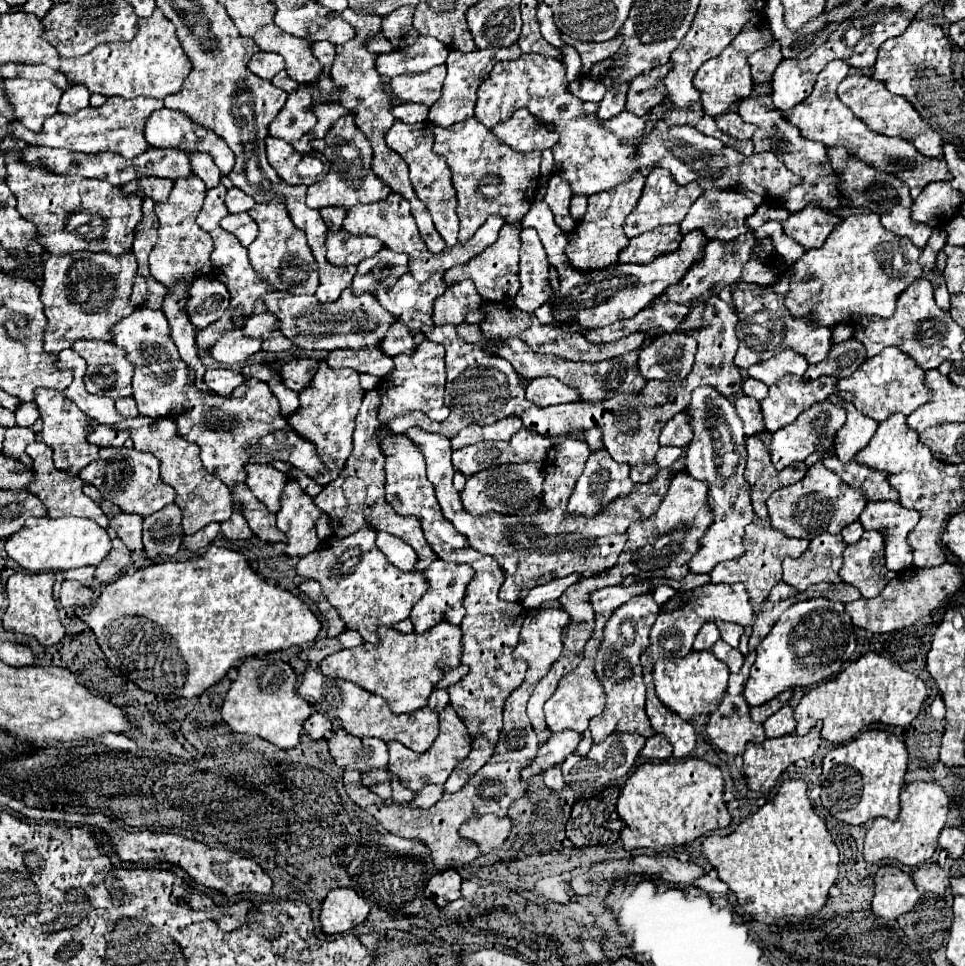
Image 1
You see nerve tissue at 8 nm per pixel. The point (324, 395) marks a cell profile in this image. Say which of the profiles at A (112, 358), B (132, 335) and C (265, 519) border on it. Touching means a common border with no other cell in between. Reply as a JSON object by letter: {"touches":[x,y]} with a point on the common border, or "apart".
{"A":"apart","B":{"touches":[307,441]},"C":"apart"}

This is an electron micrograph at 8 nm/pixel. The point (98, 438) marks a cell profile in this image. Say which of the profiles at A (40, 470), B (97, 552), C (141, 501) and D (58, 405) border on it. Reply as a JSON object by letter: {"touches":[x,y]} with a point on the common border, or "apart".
{"A":"apart","B":"apart","C":{"touches":[111,447]},"D":{"touches":[91,442]}}

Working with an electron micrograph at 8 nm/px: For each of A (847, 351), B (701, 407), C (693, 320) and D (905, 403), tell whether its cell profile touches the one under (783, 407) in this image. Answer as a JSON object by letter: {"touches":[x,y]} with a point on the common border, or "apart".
{"A":{"touches":[821,376]},"B":"apart","C":"apart","D":{"touches":[845,391]}}

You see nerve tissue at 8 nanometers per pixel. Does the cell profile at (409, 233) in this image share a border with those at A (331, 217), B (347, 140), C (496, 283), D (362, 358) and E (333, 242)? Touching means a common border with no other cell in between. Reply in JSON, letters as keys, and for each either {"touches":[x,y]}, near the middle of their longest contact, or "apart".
{"A":{"touches":[344,217]},"B":{"touches":[371,202]},"C":{"touches":[478,253]},"D":"apart","E":{"touches":[363,234]}}

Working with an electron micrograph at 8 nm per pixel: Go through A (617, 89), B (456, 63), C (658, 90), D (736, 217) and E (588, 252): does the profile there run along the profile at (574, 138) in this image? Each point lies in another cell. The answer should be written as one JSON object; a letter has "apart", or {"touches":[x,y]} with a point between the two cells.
{"A":{"touches":[608,118]},"B":{"touches":[488,77]},"C":{"touches":[636,114]},"D":{"touches":[724,190]},"E":{"touches":[619,184]}}

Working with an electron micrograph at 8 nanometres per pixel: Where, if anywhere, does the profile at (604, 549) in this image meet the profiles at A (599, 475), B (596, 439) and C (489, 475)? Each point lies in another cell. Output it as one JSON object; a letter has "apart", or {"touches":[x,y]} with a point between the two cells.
{"A":{"touches":[601,510]},"B":{"touches":[586,443]},"C":{"touches":[507,514]}}

